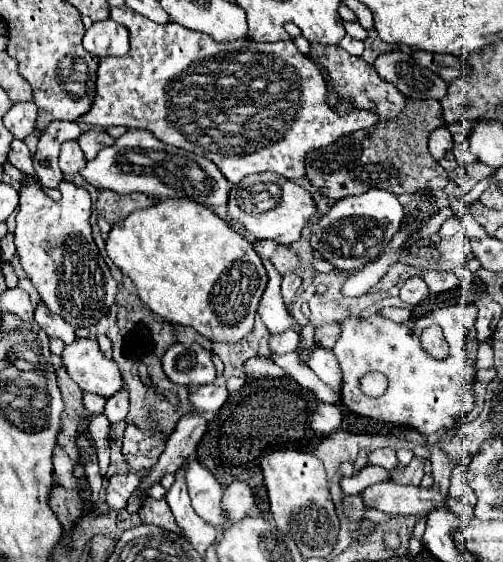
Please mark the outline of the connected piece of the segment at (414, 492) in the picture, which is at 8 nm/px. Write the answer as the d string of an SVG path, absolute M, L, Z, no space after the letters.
M385 480L373 484L361 492L361 500L365 508L375 508L385 514L411 516L419 512L427 512L437 504L445 502L447 496L437 488L419 488L419 486L401 486L397 482Z

